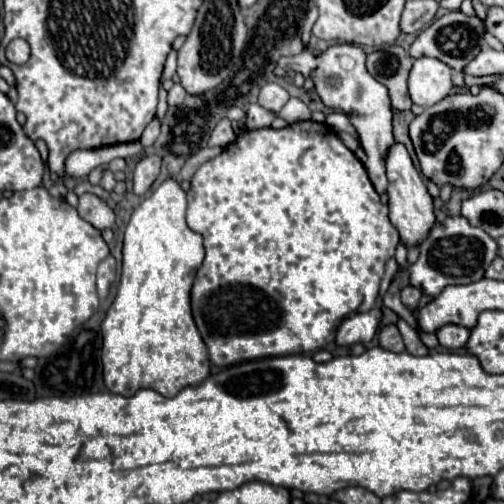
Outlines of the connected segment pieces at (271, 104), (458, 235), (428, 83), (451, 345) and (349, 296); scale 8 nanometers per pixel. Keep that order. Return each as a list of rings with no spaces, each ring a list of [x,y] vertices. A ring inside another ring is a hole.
[[[266,84],[258,94],[258,104],[268,112],[280,112],[282,106],[288,102],[288,92],[280,84]]]
[[[464,216],[446,218],[420,242],[420,256],[410,266],[410,284],[428,296],[438,296],[444,286],[470,284],[484,278],[484,272],[496,254],[496,240],[490,238],[482,228],[472,228]]]
[[[416,58],[408,78],[408,92],[414,104],[434,106],[452,90],[452,68],[436,58]]]
[[[446,324],[442,328],[436,330],[436,336],[438,336],[438,342],[448,348],[448,350],[460,350],[464,348],[464,344],[468,342],[468,328],[464,326],[456,326],[456,324]]]
[[[312,120],[294,122],[282,130],[272,130],[272,128],[260,128],[252,132],[246,130],[236,138],[234,144],[226,146],[216,158],[202,164],[192,178],[192,190],[188,192],[186,222],[190,230],[204,236],[204,246],[206,246],[204,264],[198,268],[192,286],[192,314],[202,334],[202,340],[208,346],[210,362],[214,366],[230,366],[244,360],[284,356],[284,354],[312,354],[322,346],[330,344],[342,320],[360,308],[364,300],[364,290],[370,288],[372,290],[370,294],[378,294],[378,286],[384,276],[384,264],[394,256],[396,244],[400,240],[398,230],[392,226],[388,218],[388,206],[380,202],[380,196],[372,188],[372,182],[368,180],[362,162],[342,144],[342,140],[336,136],[334,130],[330,130],[326,124],[318,124]]]

